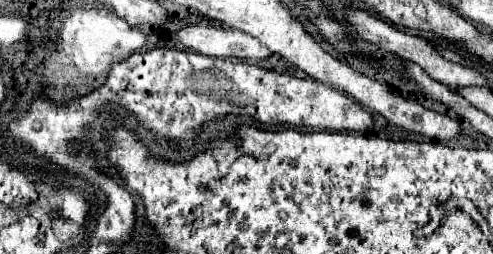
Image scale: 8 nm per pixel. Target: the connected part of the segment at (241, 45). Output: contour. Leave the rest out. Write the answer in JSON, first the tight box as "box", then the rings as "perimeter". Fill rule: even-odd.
{"box":[176,26,270,60],"perimeter":[[[186,26],[176,32],[176,38],[190,50],[216,56],[216,58],[240,58],[240,60],[264,60],[270,56],[256,38],[236,28],[214,28],[214,26]]]}

